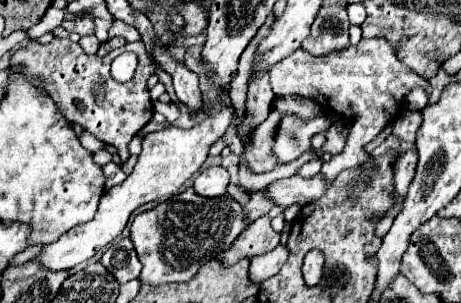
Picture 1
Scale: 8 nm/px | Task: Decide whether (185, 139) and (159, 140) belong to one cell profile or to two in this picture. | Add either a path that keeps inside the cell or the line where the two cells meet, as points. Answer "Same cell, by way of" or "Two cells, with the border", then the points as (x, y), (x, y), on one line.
Same cell, by way of (172, 143)

